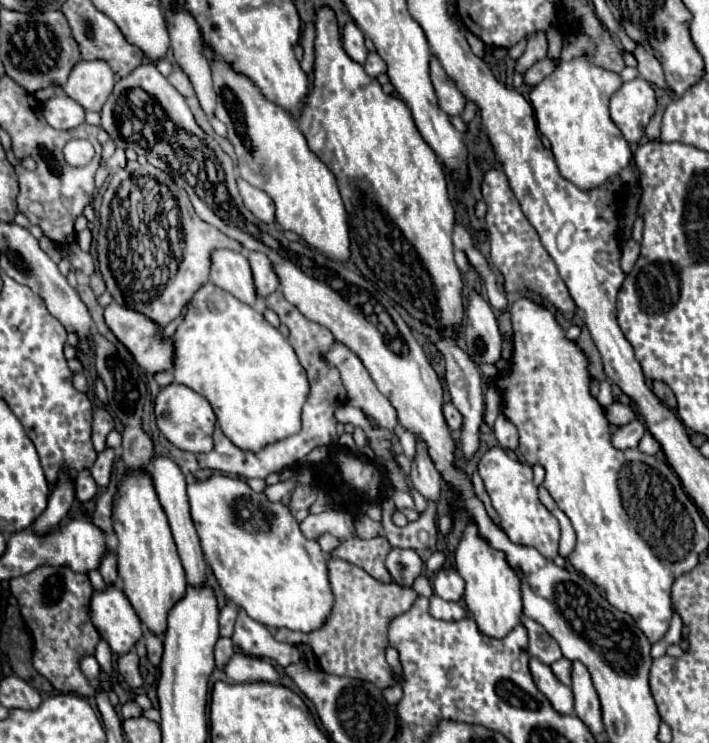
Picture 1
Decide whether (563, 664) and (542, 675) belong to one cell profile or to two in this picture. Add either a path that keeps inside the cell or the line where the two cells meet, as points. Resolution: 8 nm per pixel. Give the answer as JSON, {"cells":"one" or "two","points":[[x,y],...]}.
{"cells":"two","points":[[551,666],[551,669],[553,670],[553,673],[557,676],[557,679],[559,679],[561,683],[571,686]]}

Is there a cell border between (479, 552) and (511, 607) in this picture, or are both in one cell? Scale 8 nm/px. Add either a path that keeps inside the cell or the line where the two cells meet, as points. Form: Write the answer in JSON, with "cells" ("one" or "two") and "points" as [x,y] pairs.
{"cells":"one","points":[[499,580]]}

